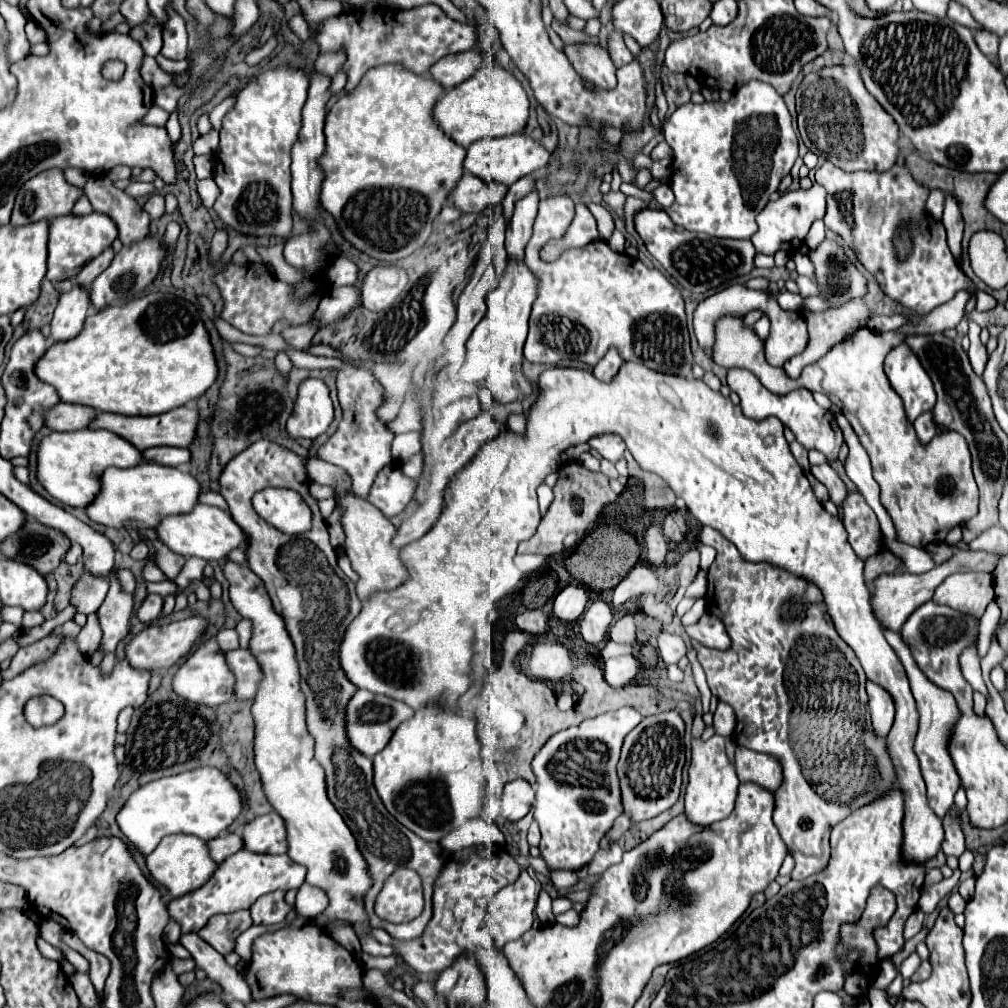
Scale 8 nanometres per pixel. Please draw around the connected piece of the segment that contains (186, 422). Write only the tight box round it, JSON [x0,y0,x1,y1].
[90,406,198,450]

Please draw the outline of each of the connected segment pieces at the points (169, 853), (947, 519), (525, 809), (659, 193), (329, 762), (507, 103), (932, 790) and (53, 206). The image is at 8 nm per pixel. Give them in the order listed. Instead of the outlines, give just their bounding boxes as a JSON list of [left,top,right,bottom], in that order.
[[146,834,216,898],[798,290,978,550],[500,780,534,822],[654,188,674,208],[218,440,442,940],[432,64,528,148],[884,630,960,818],[10,168,82,226]]

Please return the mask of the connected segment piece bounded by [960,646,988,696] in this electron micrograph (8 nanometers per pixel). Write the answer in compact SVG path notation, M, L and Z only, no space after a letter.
M970 646L960 654L960 668L962 668L962 676L970 682L970 686L974 690L978 690L980 694L988 696L988 688L982 680L982 672L980 672L980 656L978 656L976 646Z

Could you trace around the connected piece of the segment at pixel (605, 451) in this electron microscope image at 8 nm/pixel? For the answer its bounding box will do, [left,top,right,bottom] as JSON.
[588,434,626,462]

